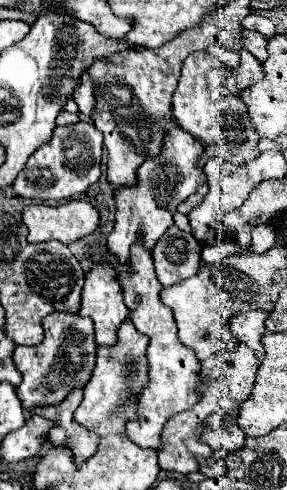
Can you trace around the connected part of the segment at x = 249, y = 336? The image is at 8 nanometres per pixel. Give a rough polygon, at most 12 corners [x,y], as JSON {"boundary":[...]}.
{"boundary":[[239,312],[229,320],[233,336],[249,346],[257,364],[265,358],[261,336],[269,312]]}

